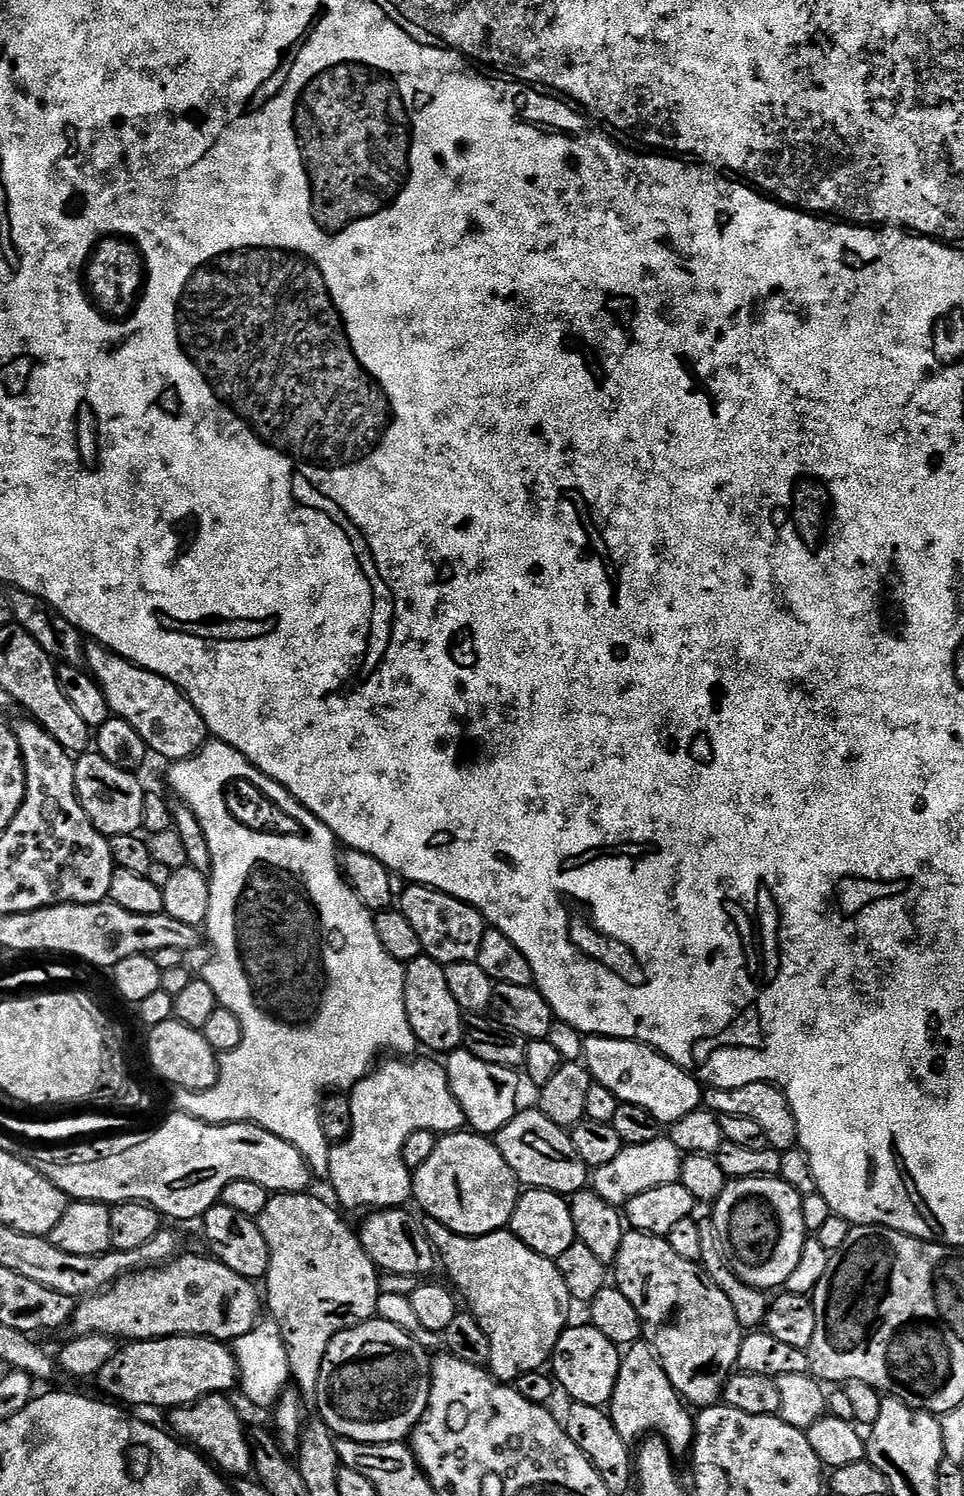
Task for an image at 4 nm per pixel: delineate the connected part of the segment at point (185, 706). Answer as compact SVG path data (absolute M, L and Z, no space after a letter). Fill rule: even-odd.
M95 642L89 643L83 649L82 660L85 665L88 663L86 665L87 671L92 679L99 684L102 694L110 706L112 716L117 720L130 722L130 726L134 726L134 730L138 730L138 734L142 734L142 738L148 743L149 749L155 755L157 752L158 755L165 756L168 762L175 762L196 755L204 747L210 733L202 714L198 714L196 707L169 680L154 674L150 670L139 668L139 666L132 664L126 658L122 658L116 652L109 652L104 645Z

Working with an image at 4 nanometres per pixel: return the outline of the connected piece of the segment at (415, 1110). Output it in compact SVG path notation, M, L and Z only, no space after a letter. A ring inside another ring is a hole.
M404 1058L385 1060L388 1061L384 1065L381 1063L351 1088L353 1128L345 1140L331 1145L328 1154L326 1180L332 1183L341 1209L383 1210L407 1205L414 1193L413 1173L402 1162L406 1138L418 1130L437 1134L458 1132L466 1124L462 1106L458 1106L450 1090L448 1070L443 1063L416 1059L409 1062Z

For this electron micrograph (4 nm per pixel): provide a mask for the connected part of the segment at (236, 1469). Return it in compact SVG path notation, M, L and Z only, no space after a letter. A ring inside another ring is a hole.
M227 1395L207 1396L171 1409L167 1413L171 1435L203 1454L225 1477L248 1478L253 1475L252 1451L248 1446L248 1432L240 1421L234 1405Z

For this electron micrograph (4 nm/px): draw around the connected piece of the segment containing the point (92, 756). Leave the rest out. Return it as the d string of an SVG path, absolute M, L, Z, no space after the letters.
M89 750L75 757L74 786L86 818L106 837L134 836L143 829L143 808L146 788L140 785L140 776L134 772L118 770L106 762L100 753Z

